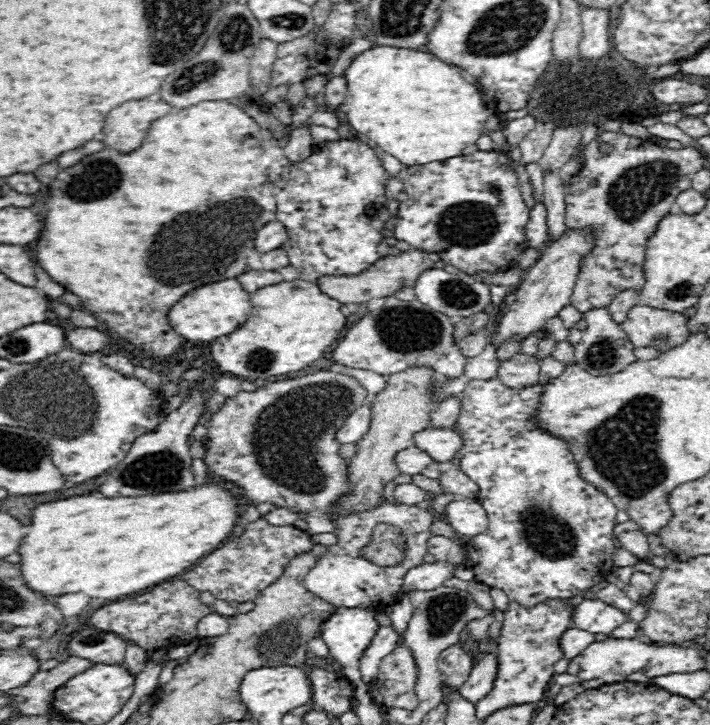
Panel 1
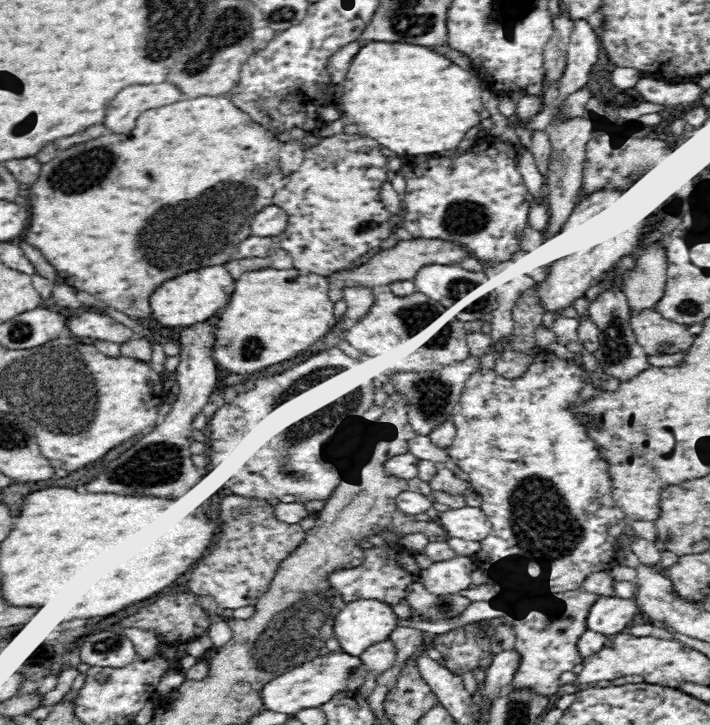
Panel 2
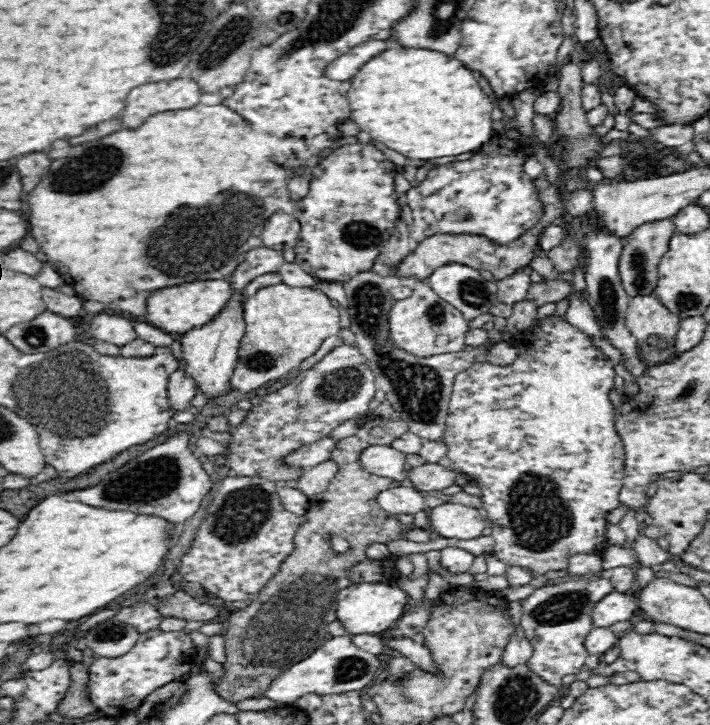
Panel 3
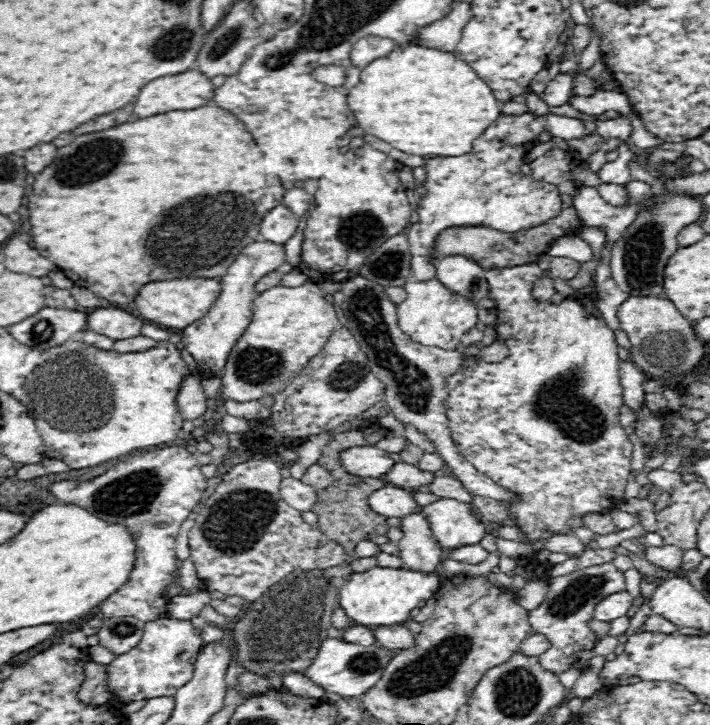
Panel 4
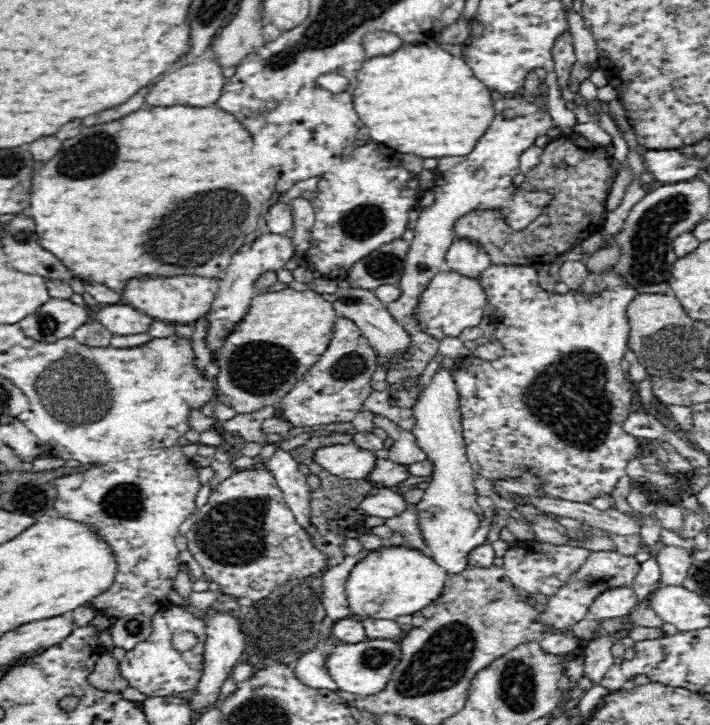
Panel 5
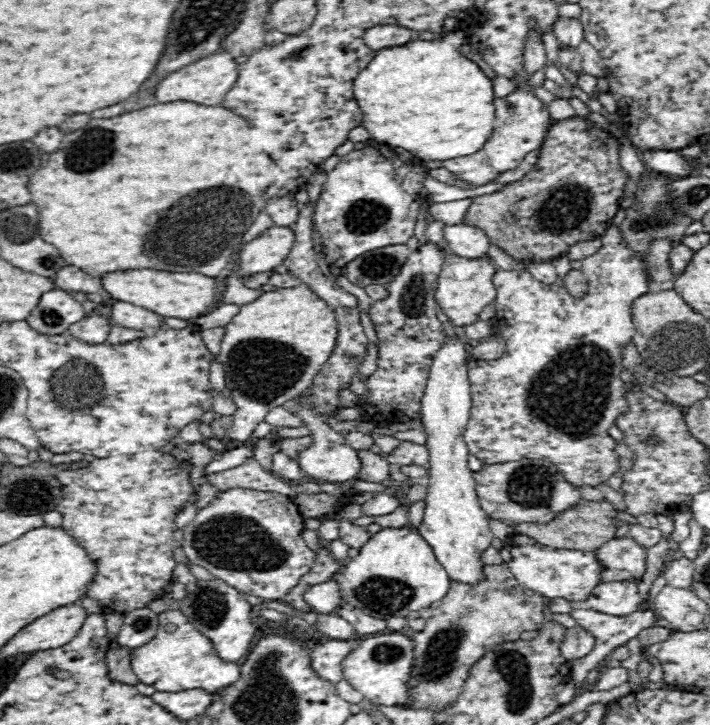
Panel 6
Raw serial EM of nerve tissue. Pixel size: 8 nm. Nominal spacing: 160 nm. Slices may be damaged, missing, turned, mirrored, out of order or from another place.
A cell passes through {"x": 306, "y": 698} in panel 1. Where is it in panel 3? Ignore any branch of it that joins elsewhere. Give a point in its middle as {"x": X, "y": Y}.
{"x": 339, "y": 667}

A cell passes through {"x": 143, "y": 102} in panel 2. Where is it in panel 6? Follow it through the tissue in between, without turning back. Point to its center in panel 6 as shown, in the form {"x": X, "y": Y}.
{"x": 208, "y": 81}

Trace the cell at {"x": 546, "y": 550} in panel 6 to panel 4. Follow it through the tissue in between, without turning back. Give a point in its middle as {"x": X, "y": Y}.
{"x": 528, "y": 568}

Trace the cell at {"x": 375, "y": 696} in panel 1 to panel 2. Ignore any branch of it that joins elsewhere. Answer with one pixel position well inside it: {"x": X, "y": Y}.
{"x": 411, "y": 699}

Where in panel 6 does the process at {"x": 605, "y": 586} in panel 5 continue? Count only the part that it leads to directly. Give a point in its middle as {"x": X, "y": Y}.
{"x": 625, "y": 558}

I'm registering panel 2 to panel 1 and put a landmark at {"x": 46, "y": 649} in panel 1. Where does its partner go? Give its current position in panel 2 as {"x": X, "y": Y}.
{"x": 52, "y": 657}

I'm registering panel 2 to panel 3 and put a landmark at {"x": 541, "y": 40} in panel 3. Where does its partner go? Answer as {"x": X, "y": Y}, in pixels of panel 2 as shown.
{"x": 533, "y": 29}

